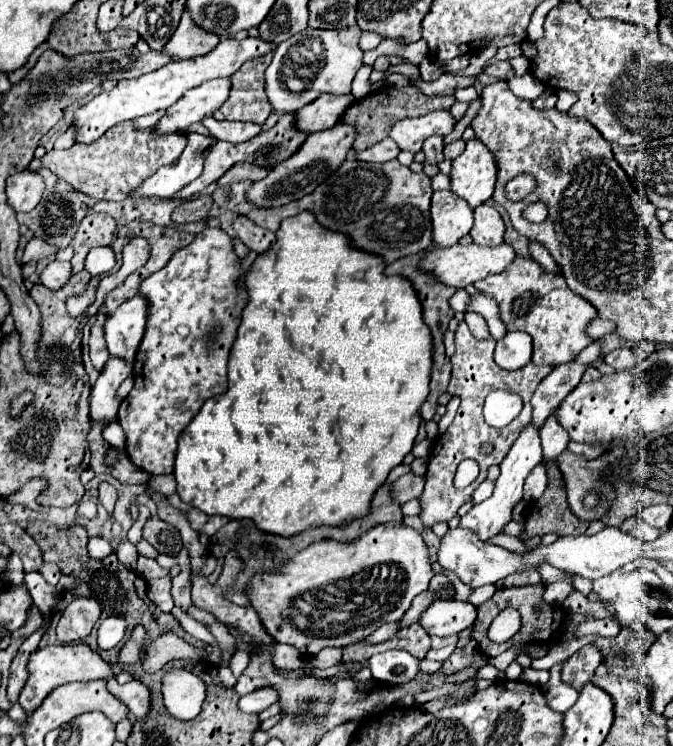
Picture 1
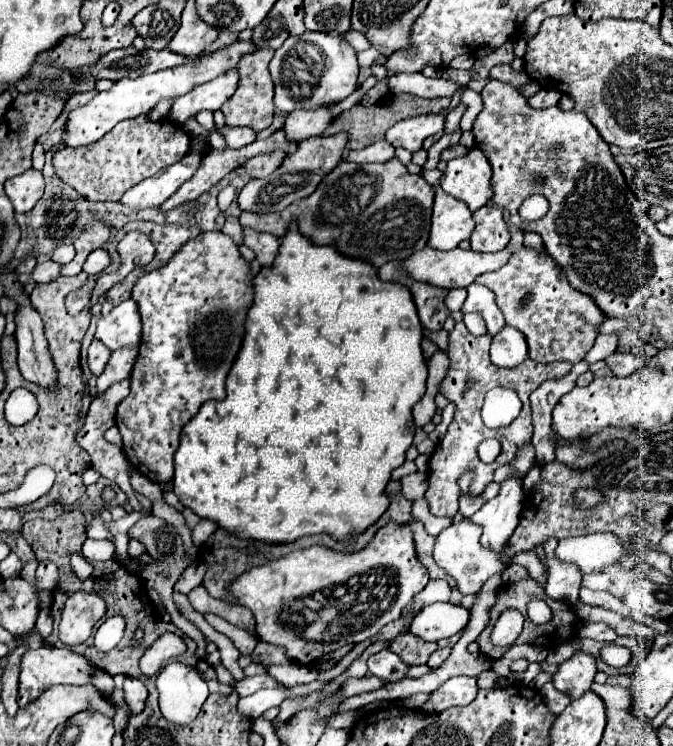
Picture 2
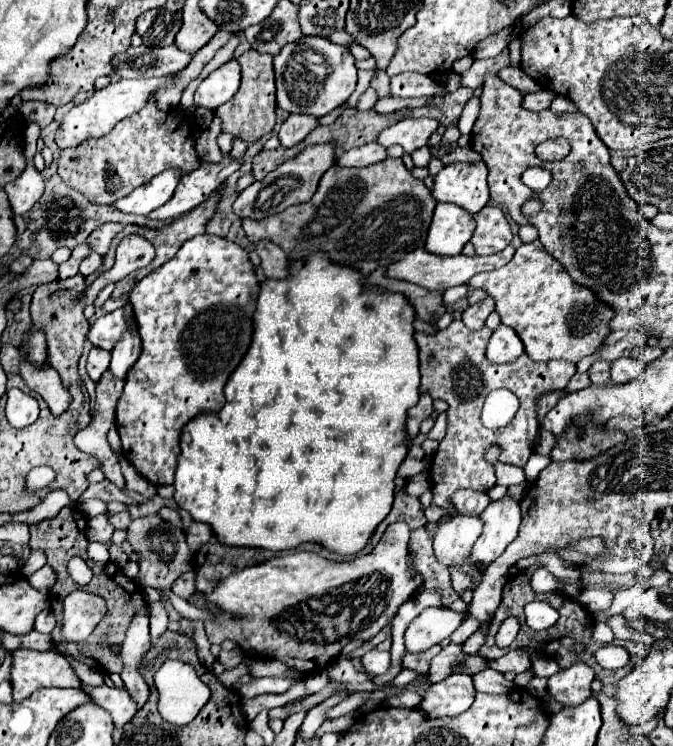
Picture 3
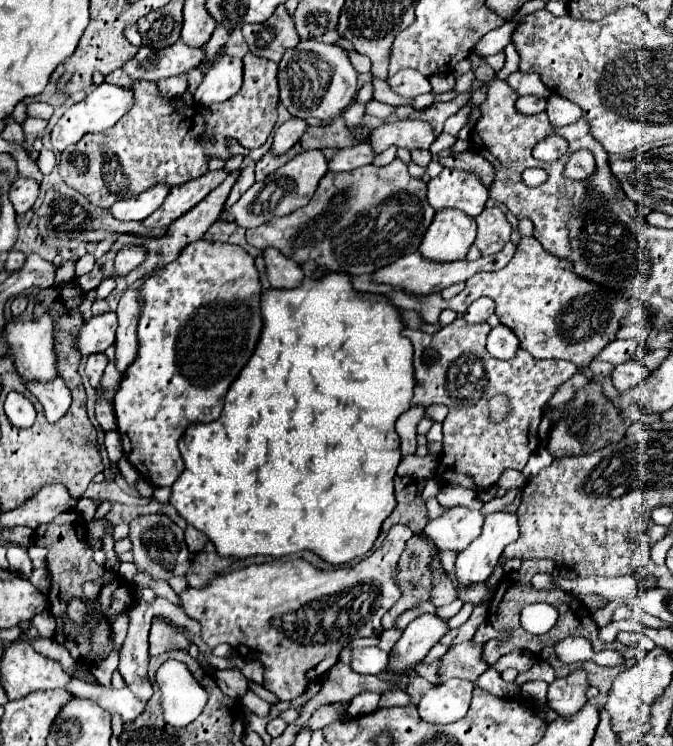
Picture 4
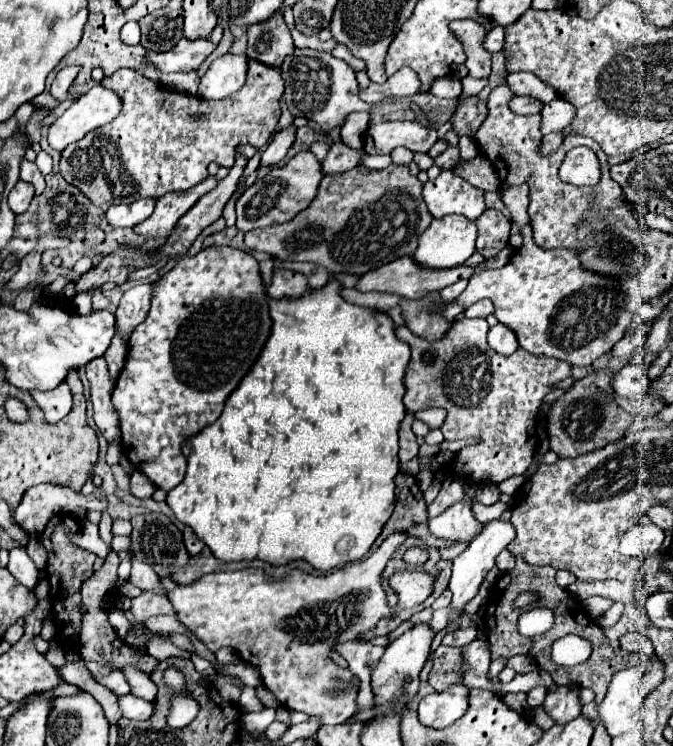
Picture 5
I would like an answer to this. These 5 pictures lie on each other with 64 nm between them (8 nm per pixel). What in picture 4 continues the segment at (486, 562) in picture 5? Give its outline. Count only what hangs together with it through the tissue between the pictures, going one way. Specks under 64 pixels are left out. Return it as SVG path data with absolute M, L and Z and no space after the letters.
M496 512L486 516L482 534L456 558L456 582L460 588L484 582L496 568L504 548L518 536L516 514Z

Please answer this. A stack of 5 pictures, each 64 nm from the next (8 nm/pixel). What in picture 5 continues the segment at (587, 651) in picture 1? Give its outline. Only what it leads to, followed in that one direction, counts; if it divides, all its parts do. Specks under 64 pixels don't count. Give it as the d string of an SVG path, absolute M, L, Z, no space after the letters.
M558 686L556 690L548 692L542 708L554 720L554 724L568 724L570 720L580 716L580 702L578 702L578 686Z

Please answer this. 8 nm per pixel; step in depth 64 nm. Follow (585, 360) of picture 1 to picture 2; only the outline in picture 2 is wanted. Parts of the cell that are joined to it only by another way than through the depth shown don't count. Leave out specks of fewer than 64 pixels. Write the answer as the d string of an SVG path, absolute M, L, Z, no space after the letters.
M600 334L596 338L594 348L586 354L586 362L594 364L598 360L606 360L618 346L618 334Z

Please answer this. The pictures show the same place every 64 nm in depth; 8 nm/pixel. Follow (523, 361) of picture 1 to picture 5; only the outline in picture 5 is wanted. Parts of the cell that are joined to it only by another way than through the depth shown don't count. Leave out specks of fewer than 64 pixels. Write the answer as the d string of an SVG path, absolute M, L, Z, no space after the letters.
M496 324L494 328L490 328L488 332L488 344L498 352L498 354L512 354L516 348L518 348L518 340L516 340L516 334L504 326L504 324Z

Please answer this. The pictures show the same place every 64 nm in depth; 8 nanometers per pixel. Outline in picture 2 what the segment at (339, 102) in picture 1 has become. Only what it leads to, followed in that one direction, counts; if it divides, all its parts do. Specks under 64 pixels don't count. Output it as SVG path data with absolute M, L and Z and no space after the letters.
M322 108L316 112L296 110L286 116L284 134L288 134L288 142L298 144L298 142L306 140L308 136L318 136L330 122L332 122L330 108Z

